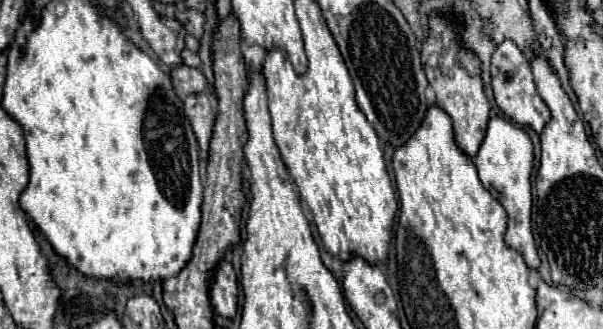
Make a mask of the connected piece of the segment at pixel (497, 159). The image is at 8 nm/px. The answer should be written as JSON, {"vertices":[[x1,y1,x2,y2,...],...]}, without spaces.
{"vertices":[[490,118,486,138,474,158,474,166,478,170,480,182,484,188,488,188,494,198,504,206,506,216,508,216,508,228,506,228,506,246,514,248,524,256,524,262,530,270,540,268,540,258,538,250,534,244,532,236,532,226,530,226,530,216,532,216,532,194,530,194,530,172,532,172,532,162,534,162,534,152,532,152,532,140,524,130,514,126,512,122,504,118]]}

